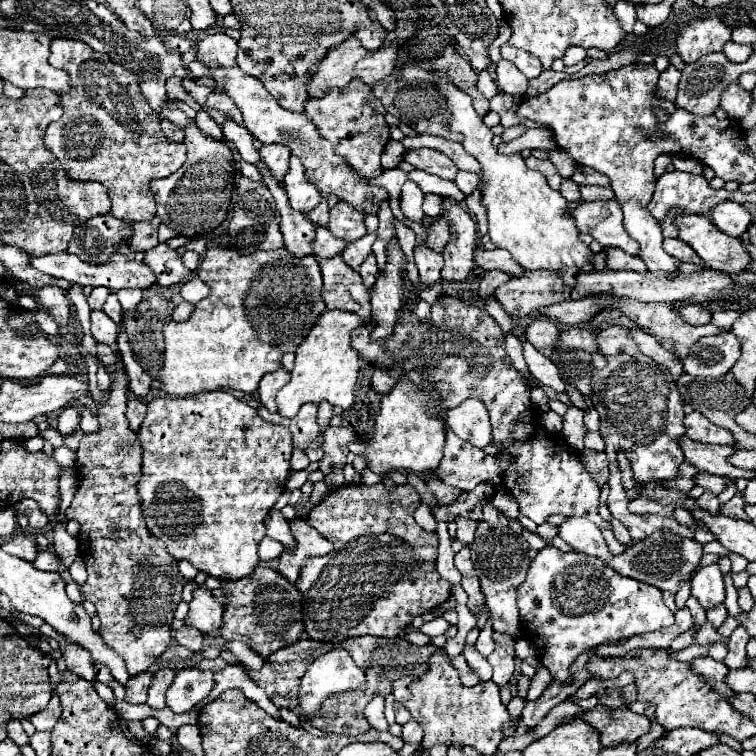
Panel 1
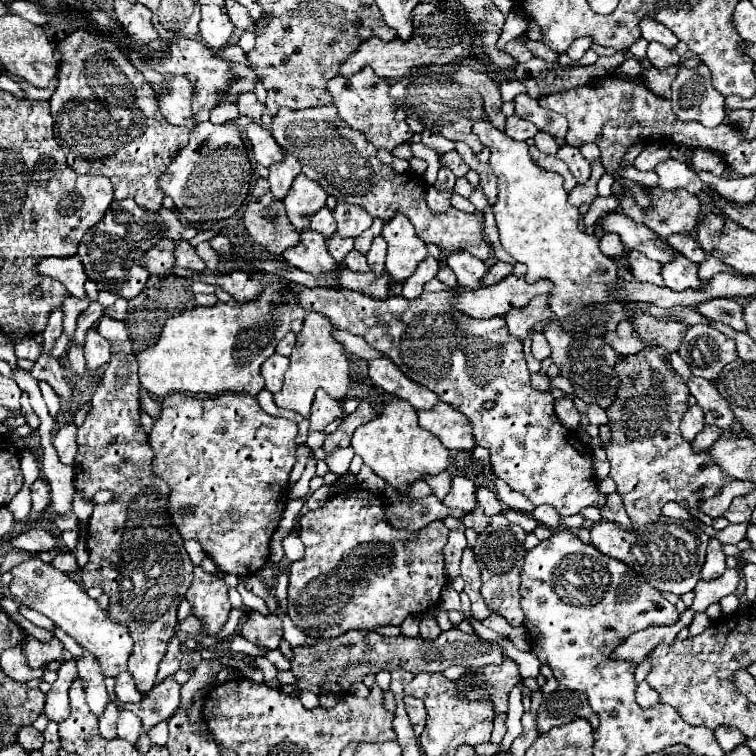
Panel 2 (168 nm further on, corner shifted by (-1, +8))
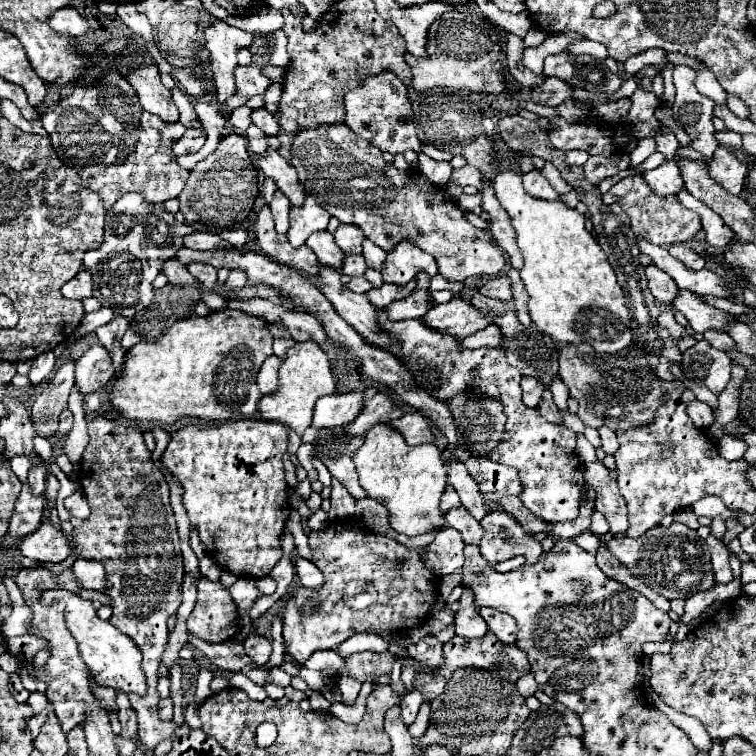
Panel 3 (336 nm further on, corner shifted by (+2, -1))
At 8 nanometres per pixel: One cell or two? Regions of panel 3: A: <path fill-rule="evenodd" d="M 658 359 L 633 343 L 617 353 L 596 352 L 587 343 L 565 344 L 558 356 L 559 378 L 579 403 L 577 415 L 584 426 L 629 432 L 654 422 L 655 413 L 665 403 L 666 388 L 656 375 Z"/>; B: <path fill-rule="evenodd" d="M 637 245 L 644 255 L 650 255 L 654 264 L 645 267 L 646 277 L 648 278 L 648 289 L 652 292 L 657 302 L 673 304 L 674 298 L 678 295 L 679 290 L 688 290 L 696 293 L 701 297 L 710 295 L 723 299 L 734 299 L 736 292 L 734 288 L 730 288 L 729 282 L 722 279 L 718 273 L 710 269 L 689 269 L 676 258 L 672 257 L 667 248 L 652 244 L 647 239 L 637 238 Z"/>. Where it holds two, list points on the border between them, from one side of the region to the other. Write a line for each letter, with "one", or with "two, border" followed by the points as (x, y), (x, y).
A: one
B: two, border (653, 264), (674, 281), (678, 290)

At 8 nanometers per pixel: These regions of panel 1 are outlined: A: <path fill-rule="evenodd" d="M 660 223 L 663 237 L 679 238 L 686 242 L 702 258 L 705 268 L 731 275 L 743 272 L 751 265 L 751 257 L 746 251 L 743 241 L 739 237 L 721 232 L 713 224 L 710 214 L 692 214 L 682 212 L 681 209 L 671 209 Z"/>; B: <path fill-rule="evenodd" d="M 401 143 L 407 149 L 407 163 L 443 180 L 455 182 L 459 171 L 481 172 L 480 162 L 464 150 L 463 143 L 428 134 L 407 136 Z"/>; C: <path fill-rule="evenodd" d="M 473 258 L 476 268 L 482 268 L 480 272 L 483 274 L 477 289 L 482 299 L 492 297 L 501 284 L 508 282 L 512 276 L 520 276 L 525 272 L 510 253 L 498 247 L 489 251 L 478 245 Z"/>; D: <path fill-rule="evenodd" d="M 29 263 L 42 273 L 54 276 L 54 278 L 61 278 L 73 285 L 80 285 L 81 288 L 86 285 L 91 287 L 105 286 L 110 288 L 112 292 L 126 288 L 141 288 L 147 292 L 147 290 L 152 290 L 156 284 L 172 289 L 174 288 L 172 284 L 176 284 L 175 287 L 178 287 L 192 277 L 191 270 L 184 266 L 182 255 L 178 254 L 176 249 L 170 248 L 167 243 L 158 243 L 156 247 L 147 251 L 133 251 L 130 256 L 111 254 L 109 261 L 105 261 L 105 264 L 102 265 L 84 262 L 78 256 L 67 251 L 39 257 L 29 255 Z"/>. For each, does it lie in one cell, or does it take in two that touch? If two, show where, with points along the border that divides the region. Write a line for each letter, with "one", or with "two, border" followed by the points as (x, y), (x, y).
A: two, border (682, 212), (674, 218), (679, 237)
B: two, border (407, 151), (422, 147), (435, 149), (447, 155), (458, 171)
C: two, border (482, 272), (497, 269), (504, 271), (510, 277)
D: two, border (145, 251), (143, 261), (153, 271), (157, 283)

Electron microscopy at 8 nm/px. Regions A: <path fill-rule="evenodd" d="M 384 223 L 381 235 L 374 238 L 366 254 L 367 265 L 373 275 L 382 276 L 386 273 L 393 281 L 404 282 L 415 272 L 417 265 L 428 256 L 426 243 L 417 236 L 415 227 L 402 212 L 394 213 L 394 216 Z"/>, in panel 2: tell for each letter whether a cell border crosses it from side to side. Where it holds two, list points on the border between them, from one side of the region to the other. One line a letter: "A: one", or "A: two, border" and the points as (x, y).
A: two, border (379, 235), (384, 239), (387, 246), (383, 263), (385, 272)

